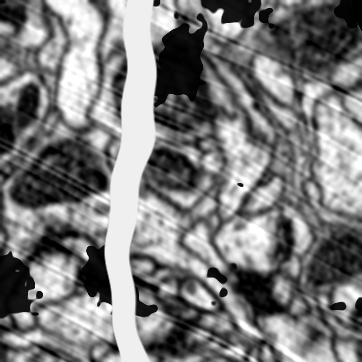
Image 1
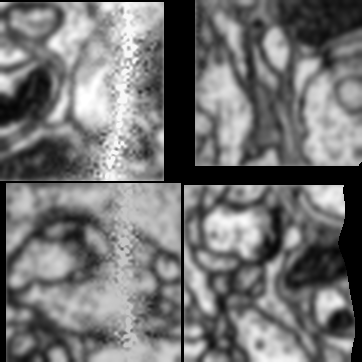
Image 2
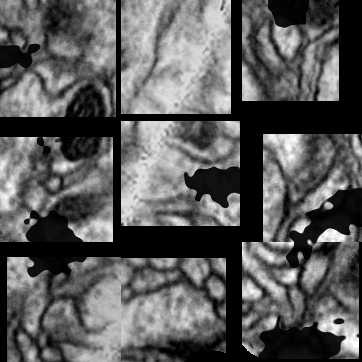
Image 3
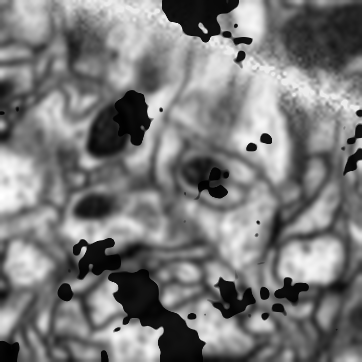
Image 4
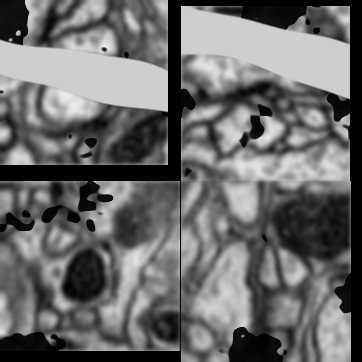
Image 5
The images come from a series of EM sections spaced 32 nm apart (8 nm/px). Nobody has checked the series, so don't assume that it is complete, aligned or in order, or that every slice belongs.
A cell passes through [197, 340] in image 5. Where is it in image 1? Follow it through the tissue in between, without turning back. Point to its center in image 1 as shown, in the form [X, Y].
[214, 162]

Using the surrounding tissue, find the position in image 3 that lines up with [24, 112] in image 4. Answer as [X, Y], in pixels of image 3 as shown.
[0, 95]

